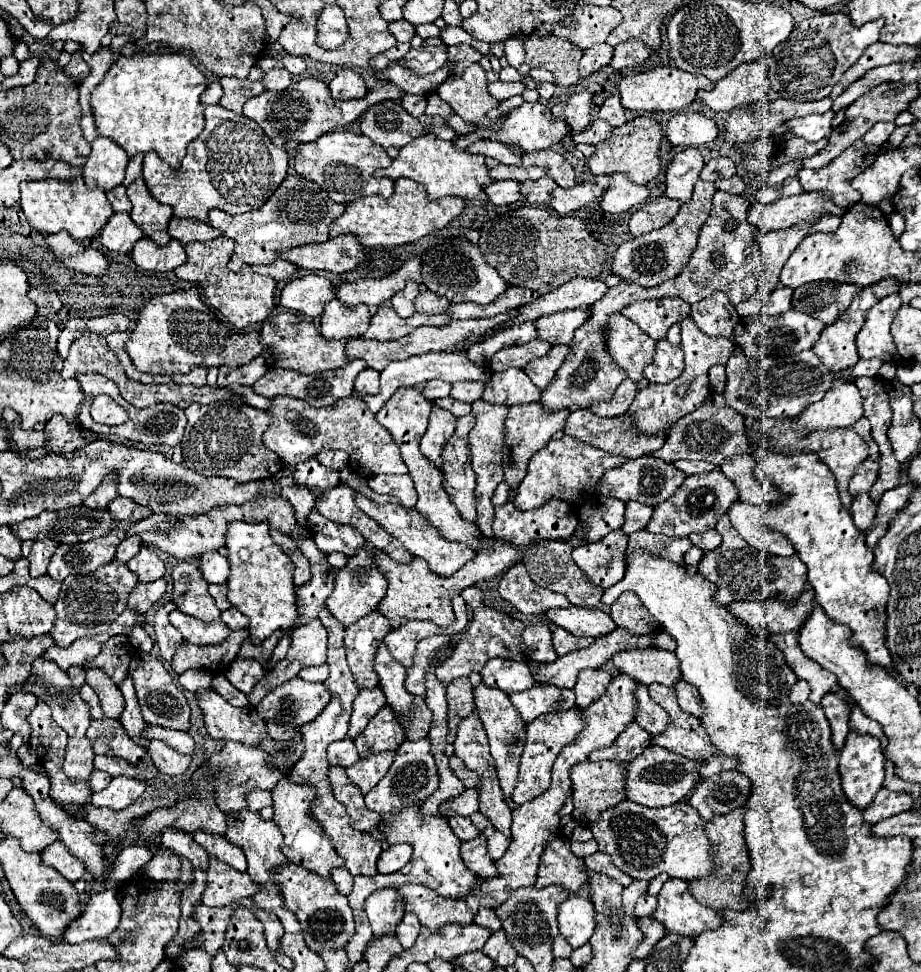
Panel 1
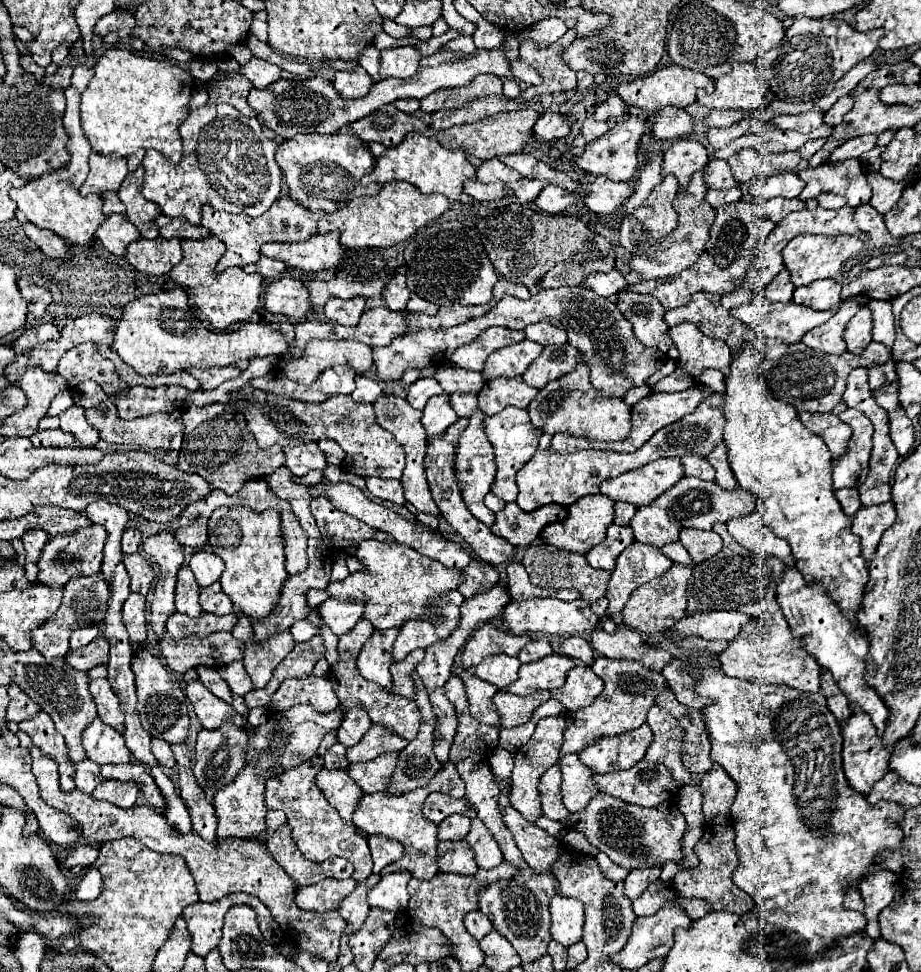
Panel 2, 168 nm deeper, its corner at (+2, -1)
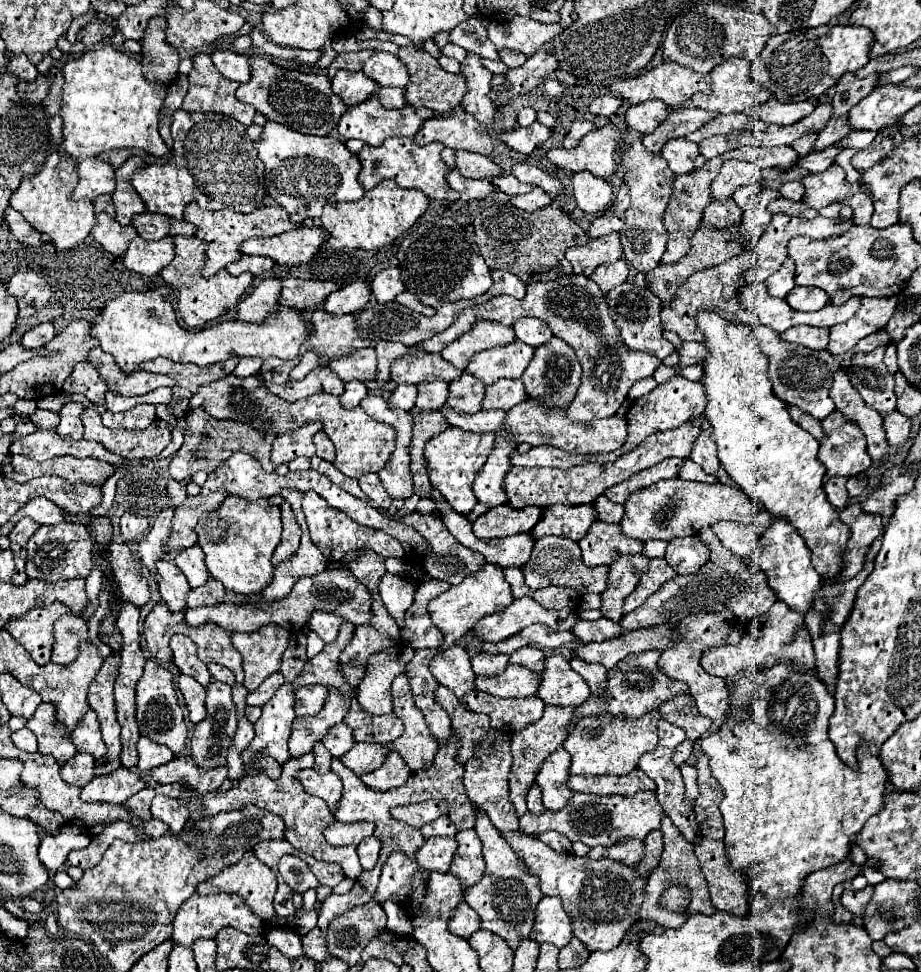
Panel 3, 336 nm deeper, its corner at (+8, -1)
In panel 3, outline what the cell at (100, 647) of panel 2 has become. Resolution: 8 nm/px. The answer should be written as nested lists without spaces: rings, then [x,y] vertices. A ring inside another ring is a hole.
[[[64,615],[54,625],[54,651],[52,661],[68,665],[80,653],[80,643],[88,641],[88,627],[80,617]]]

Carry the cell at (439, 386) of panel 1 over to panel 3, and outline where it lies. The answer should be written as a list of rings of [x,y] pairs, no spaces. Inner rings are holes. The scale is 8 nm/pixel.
[[[398,385],[394,391],[392,391],[392,395],[390,395],[390,399],[388,399],[388,405],[390,407],[398,407],[398,409],[406,409],[406,411],[410,411],[412,407],[414,407],[414,401],[416,401],[416,395],[418,395],[418,387],[416,385]]]

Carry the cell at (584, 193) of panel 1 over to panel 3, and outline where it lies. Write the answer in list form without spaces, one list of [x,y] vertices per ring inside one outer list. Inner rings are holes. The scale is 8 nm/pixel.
[[[534,187],[534,191],[530,191],[530,193],[526,193],[526,195],[512,197],[512,199],[510,199],[510,203],[512,203],[514,207],[522,209],[522,211],[532,213],[532,211],[536,211],[536,209],[540,209],[540,207],[550,205],[550,203],[552,203],[552,197],[550,197],[544,189]]]

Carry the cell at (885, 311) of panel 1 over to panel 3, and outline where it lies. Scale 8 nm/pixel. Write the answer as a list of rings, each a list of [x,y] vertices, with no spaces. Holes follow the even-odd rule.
[[[897,295],[883,298],[864,297],[860,311],[852,319],[848,319],[846,323],[830,327],[828,351],[832,355],[844,355],[862,337],[884,329],[893,315],[898,299]]]

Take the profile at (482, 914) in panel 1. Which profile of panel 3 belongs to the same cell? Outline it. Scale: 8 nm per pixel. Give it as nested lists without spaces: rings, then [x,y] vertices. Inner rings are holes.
[[[462,901],[450,919],[450,931],[458,937],[468,939],[478,929],[480,929],[480,917],[472,907],[468,907],[468,903]]]

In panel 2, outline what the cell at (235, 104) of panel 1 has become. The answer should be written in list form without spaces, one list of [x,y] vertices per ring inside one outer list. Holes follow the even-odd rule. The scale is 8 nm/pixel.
[[[218,71],[208,83],[206,83],[206,91],[208,91],[208,103],[210,105],[220,105],[220,103],[228,103],[232,107],[236,107],[242,115],[246,117],[254,117],[256,111],[250,109],[250,105],[246,103],[248,91],[252,89],[252,83],[238,73],[224,73]]]

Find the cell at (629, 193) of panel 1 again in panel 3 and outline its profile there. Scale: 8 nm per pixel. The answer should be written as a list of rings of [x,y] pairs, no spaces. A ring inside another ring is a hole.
[[[584,171],[572,177],[572,187],[574,187],[576,205],[588,215],[600,215],[612,205],[614,191],[606,179],[600,179]]]

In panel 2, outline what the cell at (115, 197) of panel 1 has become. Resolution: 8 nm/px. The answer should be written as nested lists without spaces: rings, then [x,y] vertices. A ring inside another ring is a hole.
[[[114,191],[104,193],[102,195],[102,201],[104,201],[104,205],[102,205],[104,215],[110,215],[110,213],[126,213],[126,207],[120,203],[120,199],[118,199],[118,195]]]

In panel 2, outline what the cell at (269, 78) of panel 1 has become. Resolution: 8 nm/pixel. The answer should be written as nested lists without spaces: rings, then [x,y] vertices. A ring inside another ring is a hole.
[[[252,57],[246,65],[240,67],[240,73],[244,77],[250,79],[250,83],[256,87],[256,89],[262,89],[262,87],[268,87],[270,83],[278,81],[280,79],[280,67],[278,65],[272,65],[264,59],[258,59],[258,57]]]

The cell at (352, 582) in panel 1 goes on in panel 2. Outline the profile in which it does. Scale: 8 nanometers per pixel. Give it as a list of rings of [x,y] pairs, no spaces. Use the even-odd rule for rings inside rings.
[[[326,599],[320,603],[318,613],[322,621],[332,629],[334,635],[344,635],[362,619],[362,603],[342,603],[336,599]]]

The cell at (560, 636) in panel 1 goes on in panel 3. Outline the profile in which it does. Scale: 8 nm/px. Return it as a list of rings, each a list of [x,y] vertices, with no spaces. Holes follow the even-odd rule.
[[[572,657],[570,661],[572,669],[584,677],[584,681],[590,685],[590,691],[592,695],[602,695],[606,685],[608,685],[608,669],[604,665],[598,665],[598,663],[588,663],[584,659],[578,659],[578,657]]]

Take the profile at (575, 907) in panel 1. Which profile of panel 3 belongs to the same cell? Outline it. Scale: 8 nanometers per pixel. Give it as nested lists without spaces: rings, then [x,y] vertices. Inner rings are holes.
[[[542,897],[542,901],[536,907],[536,919],[534,919],[532,939],[538,943],[552,943],[558,949],[568,945],[572,939],[572,927],[570,917],[562,909],[562,903],[558,897]]]

